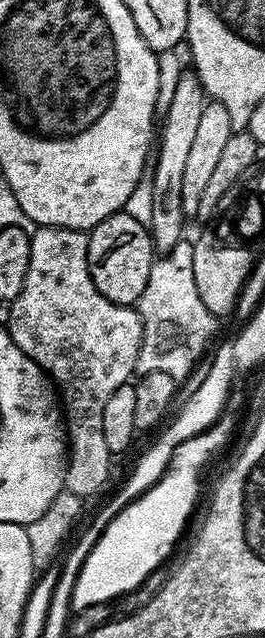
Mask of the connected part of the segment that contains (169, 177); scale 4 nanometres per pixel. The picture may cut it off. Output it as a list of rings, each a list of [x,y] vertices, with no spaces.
[[[193,70],[182,71],[180,82],[176,82],[176,91],[172,93],[172,102],[168,102],[168,110],[160,120],[162,138],[159,144],[158,141],[156,144],[156,156],[158,152],[158,158],[155,162],[153,159],[152,172],[154,168],[154,177],[150,180],[150,220],[148,219],[148,227],[150,229],[150,236],[154,240],[155,249],[162,254],[172,250],[172,246],[176,246],[176,242],[180,242],[184,238],[182,227],[188,224],[188,218],[182,213],[182,199],[180,198],[180,193],[184,186],[184,165],[190,153],[196,130],[200,127],[200,114],[204,114],[207,103],[208,97],[206,91],[202,89],[198,73]]]

